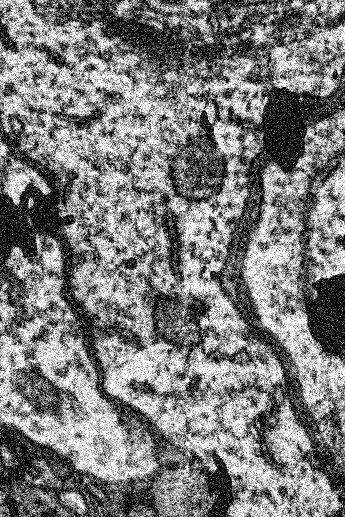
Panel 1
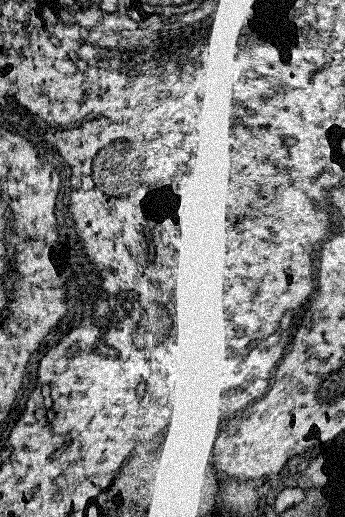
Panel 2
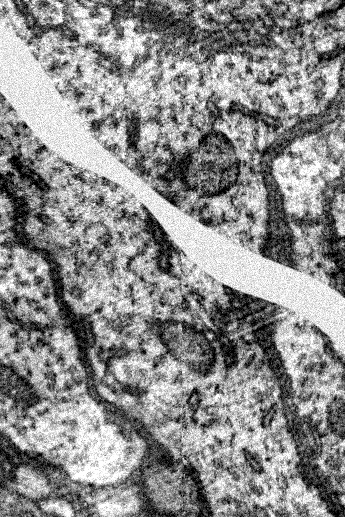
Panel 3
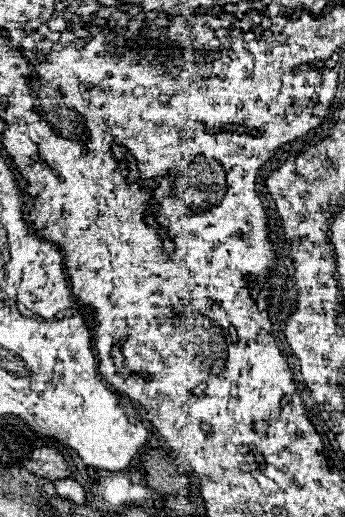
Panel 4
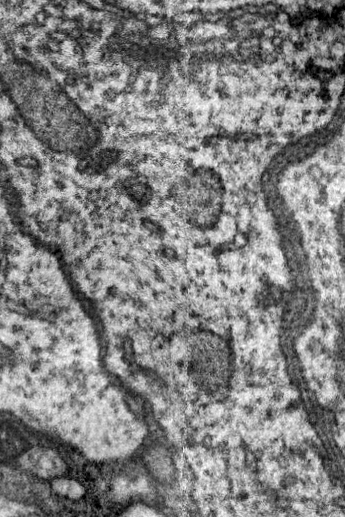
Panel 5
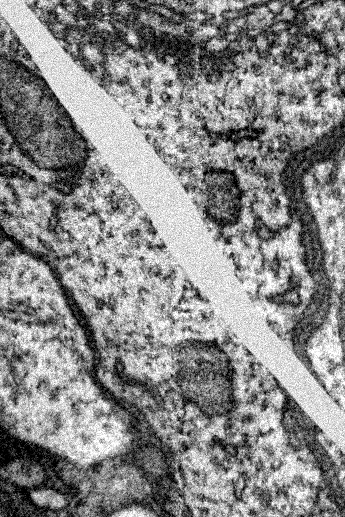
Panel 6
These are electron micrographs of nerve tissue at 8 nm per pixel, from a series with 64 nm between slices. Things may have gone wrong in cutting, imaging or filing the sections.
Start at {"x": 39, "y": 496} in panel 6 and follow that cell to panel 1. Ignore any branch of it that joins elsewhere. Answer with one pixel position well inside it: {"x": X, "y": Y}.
{"x": 73, "y": 501}

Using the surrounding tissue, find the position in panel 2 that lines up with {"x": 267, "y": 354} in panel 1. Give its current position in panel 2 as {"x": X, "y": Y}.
{"x": 60, "y": 349}

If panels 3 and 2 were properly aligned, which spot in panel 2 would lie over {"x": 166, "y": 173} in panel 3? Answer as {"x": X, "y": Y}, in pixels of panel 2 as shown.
{"x": 159, "y": 175}

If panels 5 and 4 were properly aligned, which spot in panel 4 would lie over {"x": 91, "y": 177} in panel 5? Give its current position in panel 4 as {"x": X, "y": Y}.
{"x": 93, "y": 177}

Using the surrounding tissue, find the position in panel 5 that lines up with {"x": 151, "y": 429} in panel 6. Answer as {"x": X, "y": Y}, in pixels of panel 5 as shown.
{"x": 158, "y": 423}

